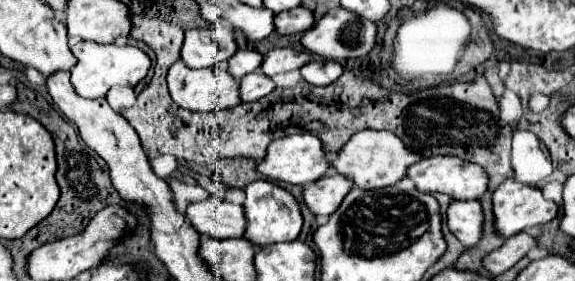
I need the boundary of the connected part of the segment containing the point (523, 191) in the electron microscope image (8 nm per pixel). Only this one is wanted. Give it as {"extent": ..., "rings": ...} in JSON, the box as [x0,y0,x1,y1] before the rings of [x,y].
{"extent":[493,178,559,238],"rings":[[[509,178],[493,192],[493,214],[497,232],[509,238],[537,224],[551,222],[557,218],[559,206],[547,200],[537,186]]]}

